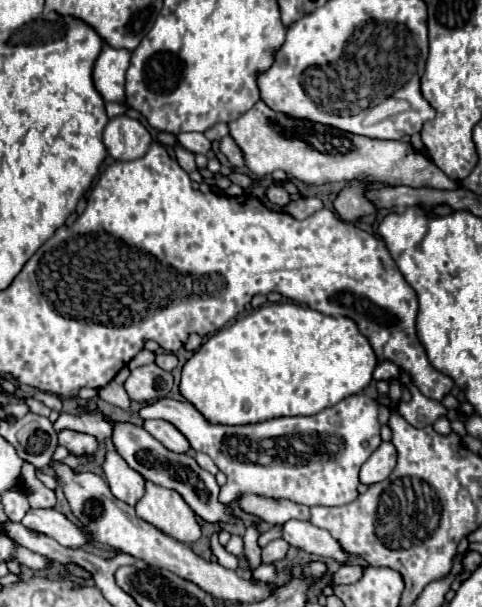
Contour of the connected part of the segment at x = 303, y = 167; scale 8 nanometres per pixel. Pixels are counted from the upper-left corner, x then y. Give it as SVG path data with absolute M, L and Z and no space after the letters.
M257 102L237 120L229 122L229 136L243 152L245 166L253 176L263 178L273 170L285 170L289 176L305 184L331 184L361 178L367 182L387 182L391 186L431 186L441 190L457 188L455 180L445 176L425 154L415 152L411 144L395 140L375 140L357 134L345 134L333 126L321 126L319 122L305 122L289 118Z

